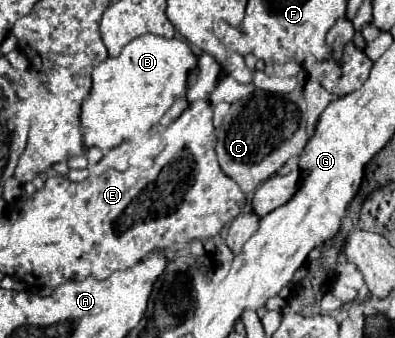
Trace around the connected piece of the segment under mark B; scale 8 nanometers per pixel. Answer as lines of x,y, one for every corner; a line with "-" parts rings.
145,33
133,39
131,43
127,43
119,57
107,57
91,71
91,89
89,95
85,95
85,99
81,101
79,127
81,127
83,147
99,147
105,153
111,147
119,145
121,141
131,139
133,133
155,127
161,115
171,107
171,103
185,95
185,77
193,65
195,65
195,55
191,53
187,41
179,37
165,39
153,33

